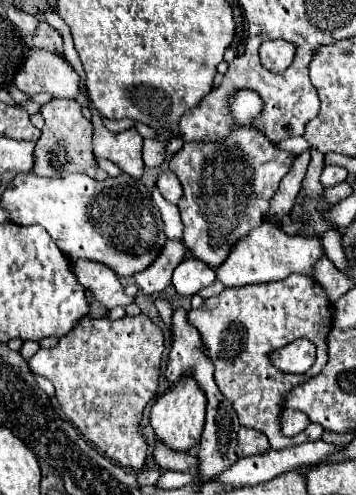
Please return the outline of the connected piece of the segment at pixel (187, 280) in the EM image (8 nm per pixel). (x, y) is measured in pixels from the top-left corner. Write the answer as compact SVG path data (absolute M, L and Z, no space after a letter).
M194 257L184 259L174 269L174 275L172 275L172 285L180 295L194 295L196 291L210 285L212 281L216 281L214 269Z

